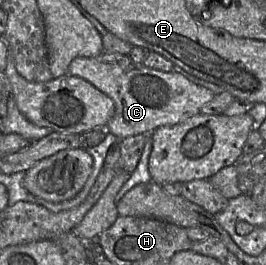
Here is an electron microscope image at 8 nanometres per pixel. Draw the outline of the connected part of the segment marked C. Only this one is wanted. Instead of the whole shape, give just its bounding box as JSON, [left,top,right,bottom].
[68,51,215,140]

